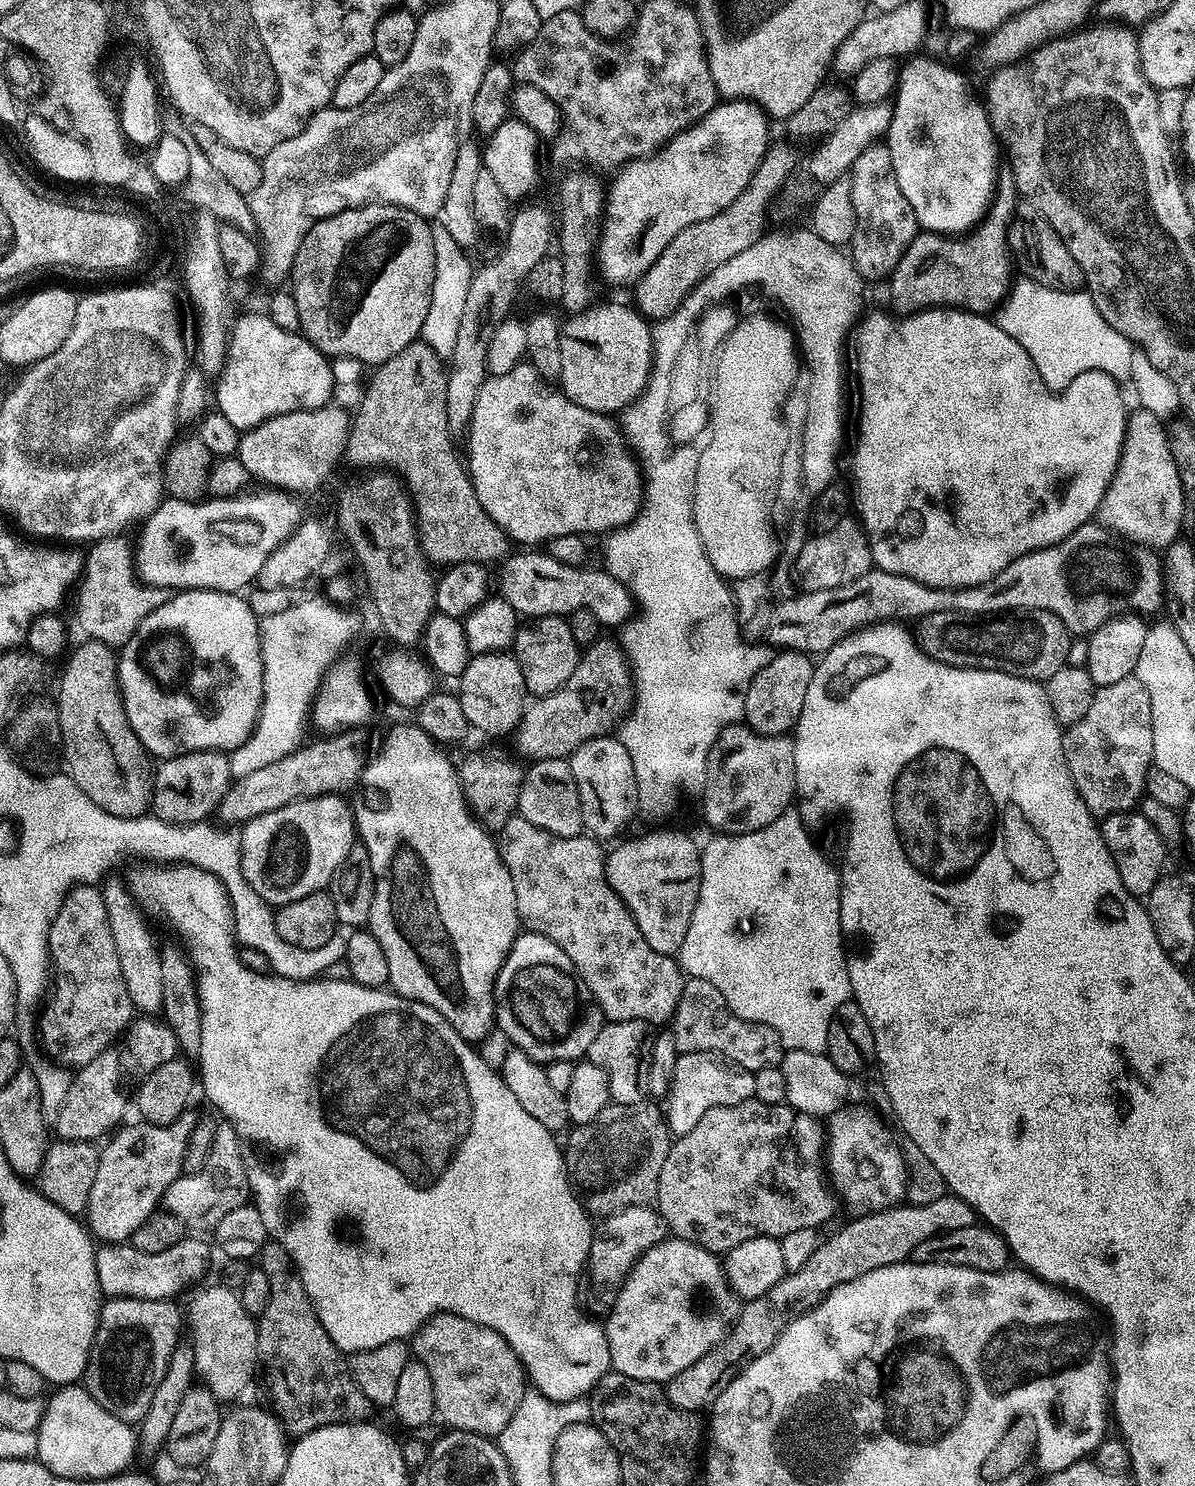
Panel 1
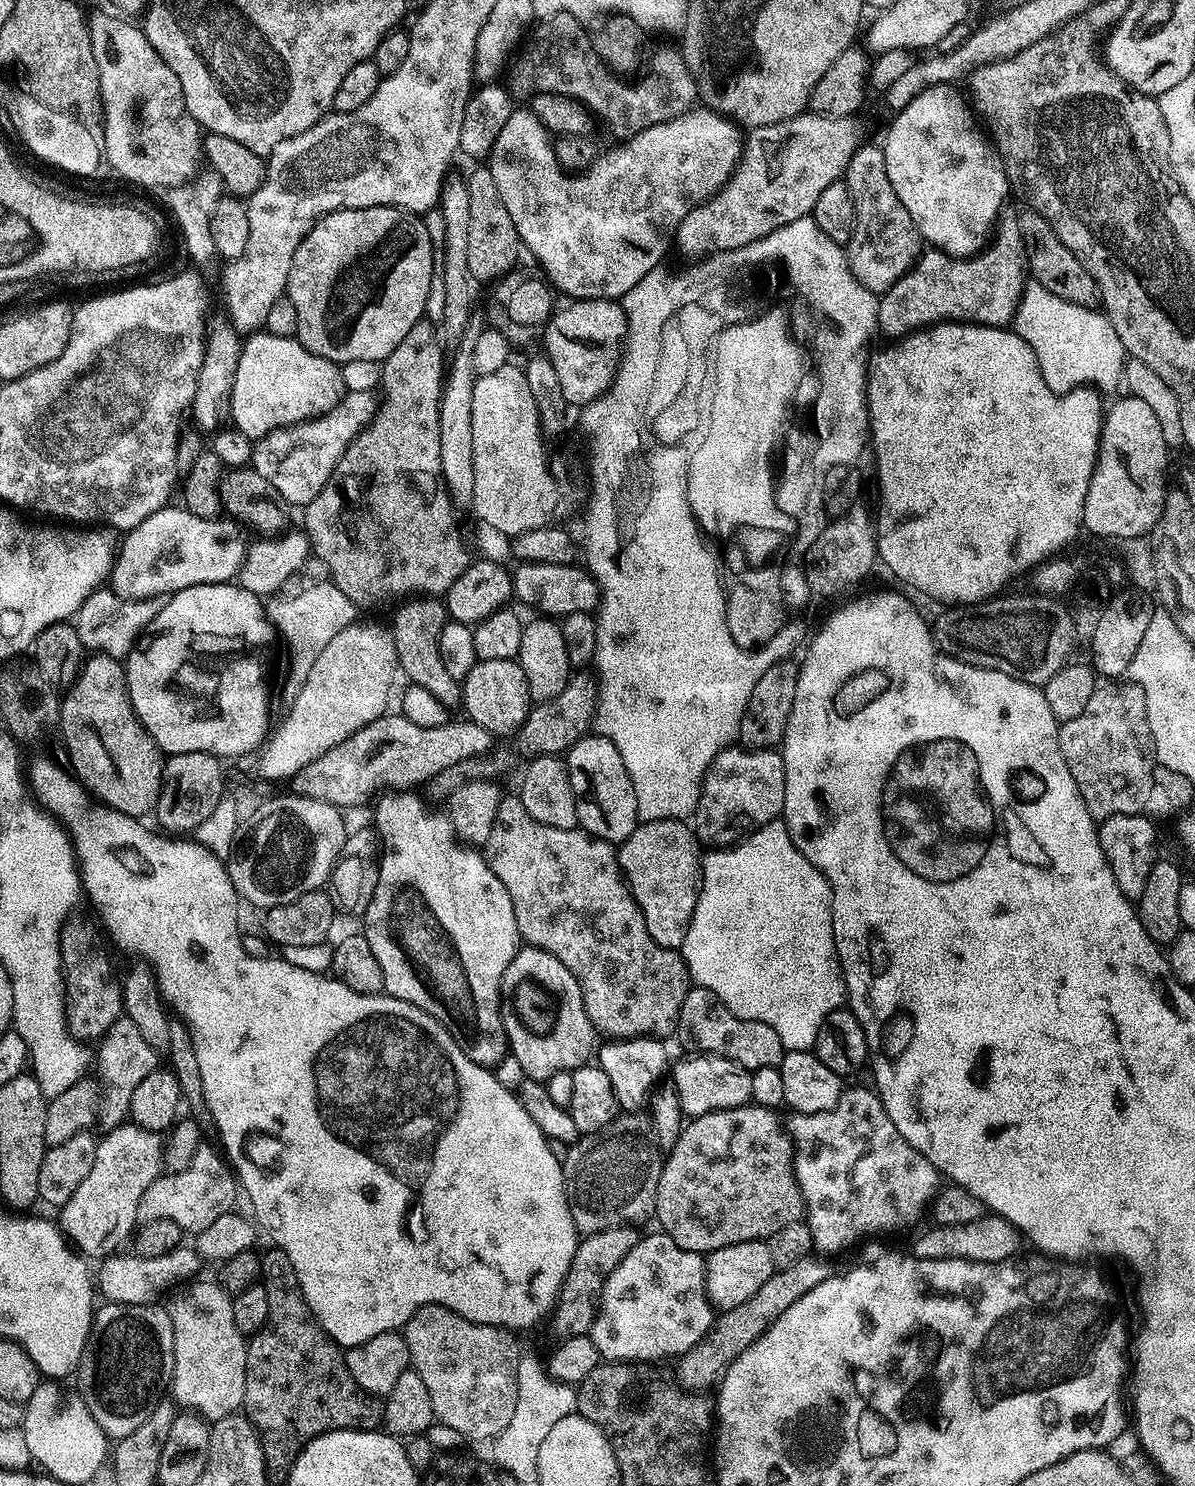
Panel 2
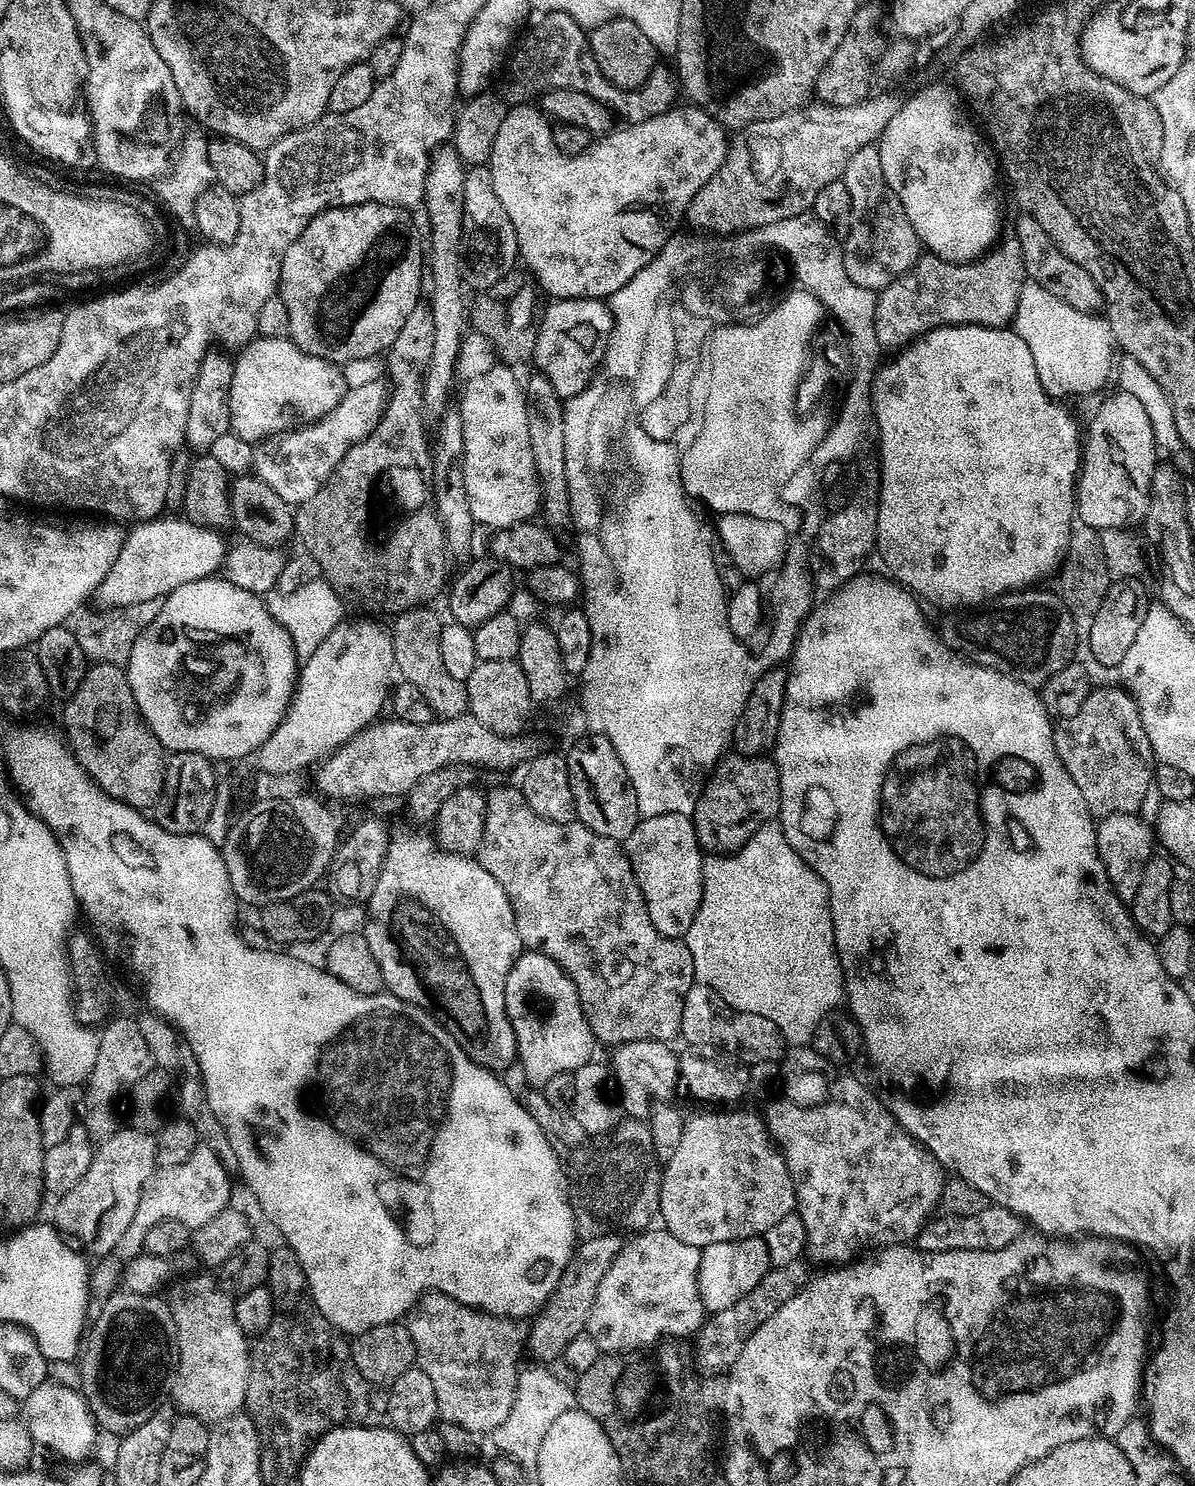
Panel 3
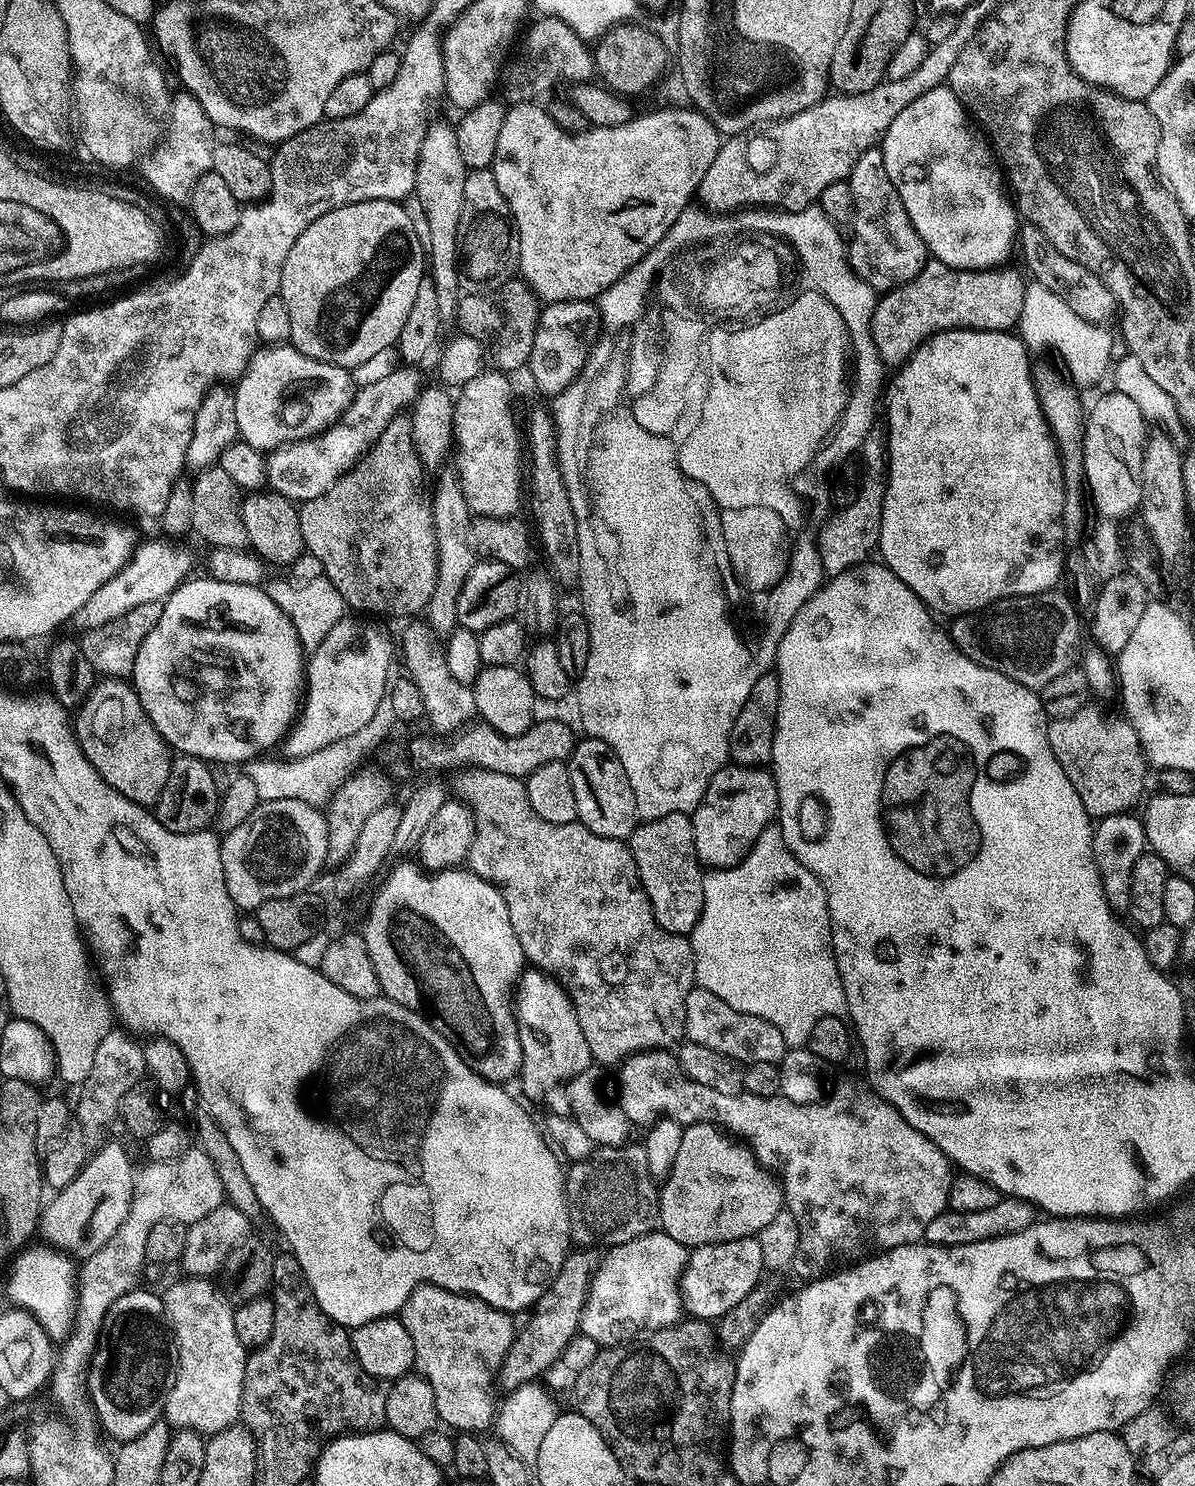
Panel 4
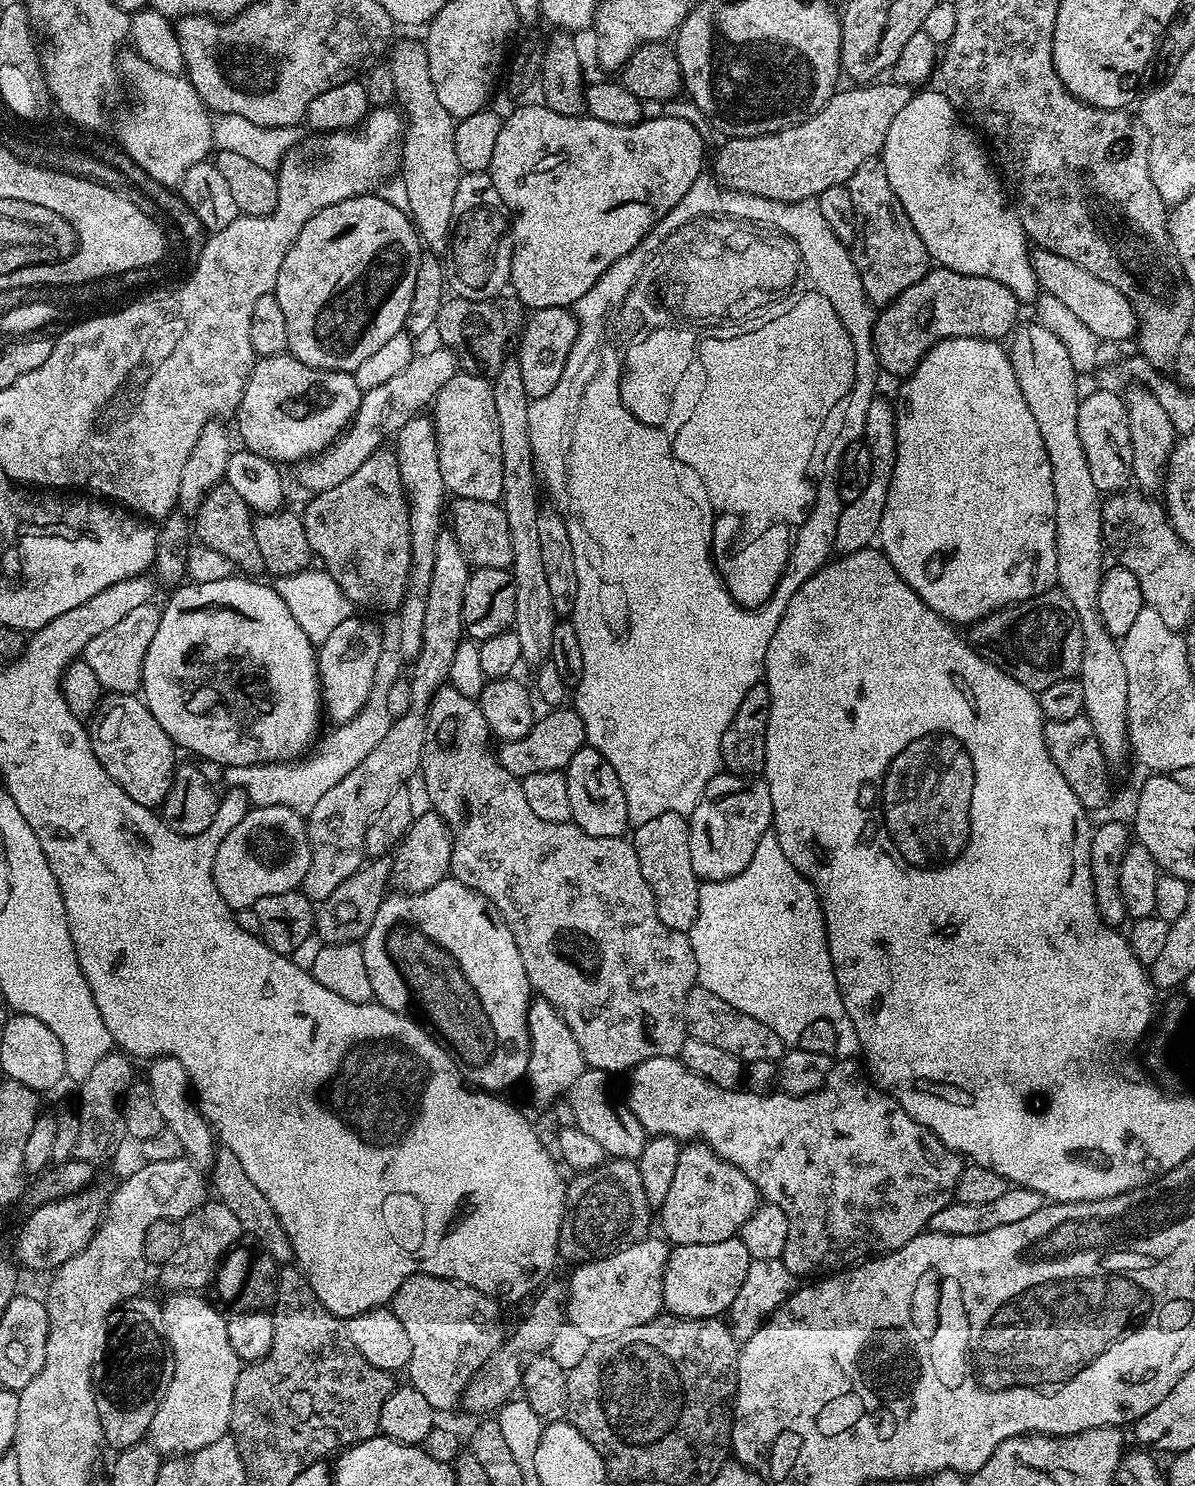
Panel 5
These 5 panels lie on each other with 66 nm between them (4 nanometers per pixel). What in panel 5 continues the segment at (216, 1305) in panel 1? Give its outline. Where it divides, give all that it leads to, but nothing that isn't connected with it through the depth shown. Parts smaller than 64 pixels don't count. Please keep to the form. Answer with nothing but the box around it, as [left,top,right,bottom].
[148,1290,242,1454]

